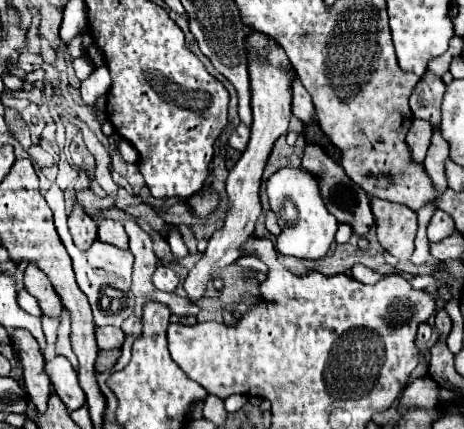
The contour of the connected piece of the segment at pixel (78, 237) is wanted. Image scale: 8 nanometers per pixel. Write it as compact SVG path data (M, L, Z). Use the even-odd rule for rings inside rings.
M76 205L74 213L68 217L68 227L78 249L86 251L96 241L96 221L90 215L86 215L86 211L80 205Z

